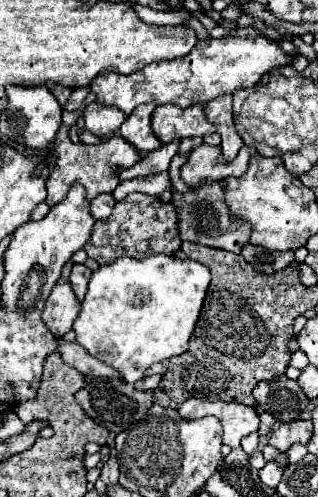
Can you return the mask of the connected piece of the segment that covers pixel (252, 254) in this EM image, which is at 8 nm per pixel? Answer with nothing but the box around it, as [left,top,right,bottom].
[242,245,294,273]

